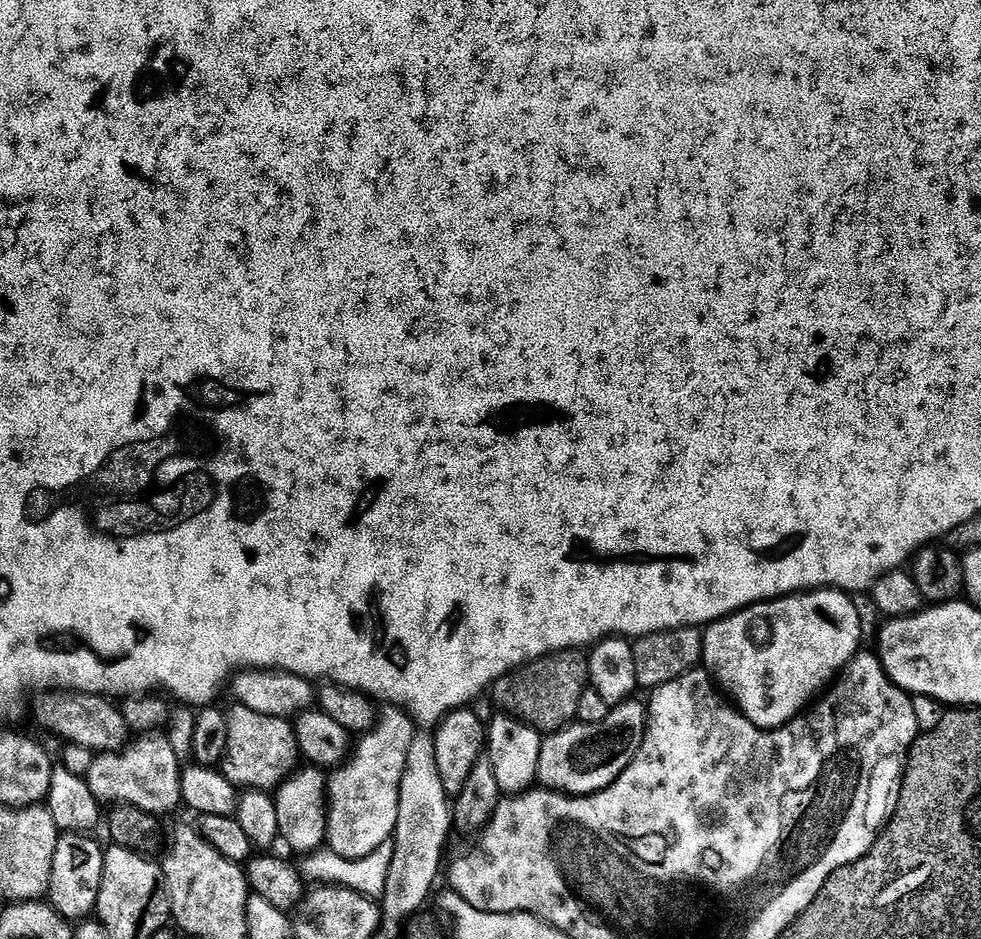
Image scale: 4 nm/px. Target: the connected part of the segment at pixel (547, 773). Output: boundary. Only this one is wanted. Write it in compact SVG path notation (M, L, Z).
M639 699L627 700L624 704L617 704L609 711L606 718L597 724L582 724L573 722L561 732L553 732L543 737L538 758L538 772L536 779L541 789L556 792L566 796L593 796L596 792L609 788L626 770L626 766L634 758L636 748L644 737L644 722L646 708Z

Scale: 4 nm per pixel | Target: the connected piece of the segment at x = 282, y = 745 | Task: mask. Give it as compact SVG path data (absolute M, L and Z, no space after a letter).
M233 703L231 707L232 709L229 707L226 712L228 717L228 729L226 730L226 754L222 761L222 774L238 790L255 790L258 792L271 793L273 790L279 788L289 776L297 771L298 763L296 764L296 760L299 761L301 759L301 754L300 747L296 744L296 729L289 721L280 718L270 718L269 716L263 716L262 714L254 714L250 710L246 710L246 706L242 706L241 704Z

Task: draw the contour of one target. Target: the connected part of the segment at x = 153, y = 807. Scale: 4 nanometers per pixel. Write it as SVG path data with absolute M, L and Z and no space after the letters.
M154 734L149 738L140 738L129 743L127 747L119 752L106 752L97 755L93 759L87 774L87 781L94 798L104 806L128 805L142 812L149 812L151 816L163 818L167 812L172 812L181 807L180 799L180 774L182 762L174 758L174 750L170 750L170 742L167 735Z

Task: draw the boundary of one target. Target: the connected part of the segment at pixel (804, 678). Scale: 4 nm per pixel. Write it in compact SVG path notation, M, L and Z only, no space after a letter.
M813 590L751 604L731 616L707 625L704 632L703 667L717 689L754 726L765 730L781 728L801 715L839 677L861 651L864 628L851 595L835 590Z

